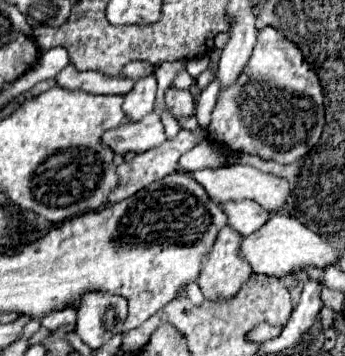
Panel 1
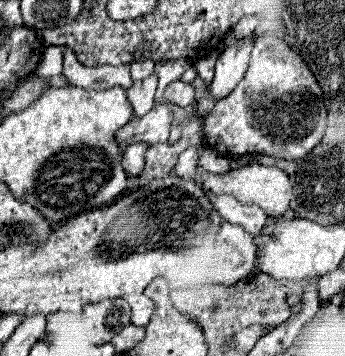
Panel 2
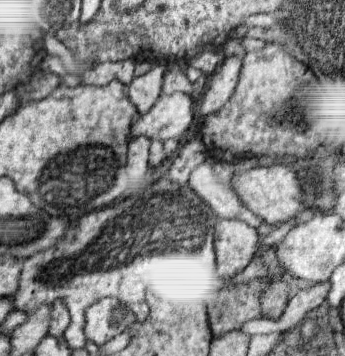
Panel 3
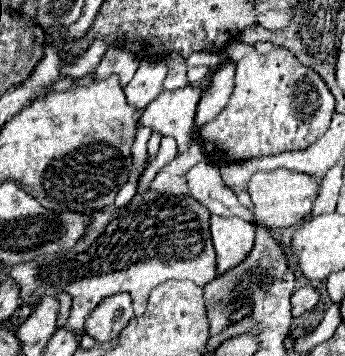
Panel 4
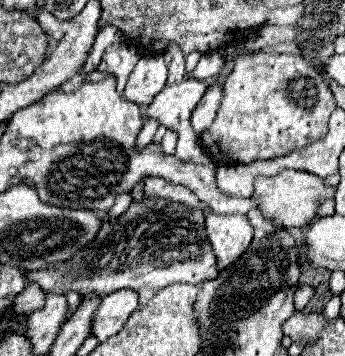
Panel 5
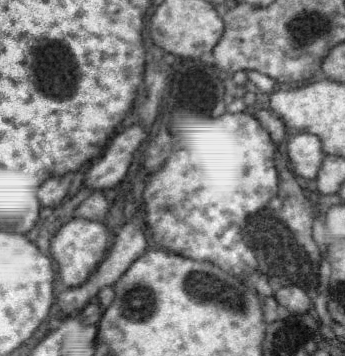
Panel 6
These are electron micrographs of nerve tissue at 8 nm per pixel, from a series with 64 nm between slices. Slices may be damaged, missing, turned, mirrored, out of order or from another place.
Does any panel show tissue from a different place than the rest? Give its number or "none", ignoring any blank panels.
6

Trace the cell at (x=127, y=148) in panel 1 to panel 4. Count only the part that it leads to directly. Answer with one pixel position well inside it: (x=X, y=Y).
(x=172, y=114)

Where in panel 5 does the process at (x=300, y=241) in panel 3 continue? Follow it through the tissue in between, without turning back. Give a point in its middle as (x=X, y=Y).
(x=335, y=243)

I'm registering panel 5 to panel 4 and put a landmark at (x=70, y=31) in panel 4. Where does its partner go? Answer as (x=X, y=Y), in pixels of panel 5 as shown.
(x=70, y=31)

